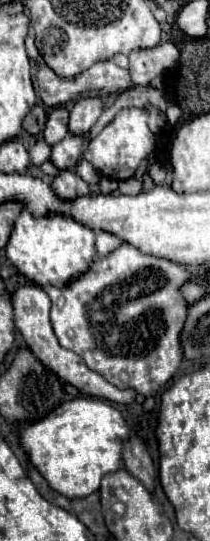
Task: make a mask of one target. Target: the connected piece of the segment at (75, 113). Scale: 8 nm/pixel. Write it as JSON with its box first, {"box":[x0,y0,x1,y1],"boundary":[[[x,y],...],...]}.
{"box":[68,98,102,134],"boundary":[[[80,98],[70,110],[68,132],[72,132],[72,134],[88,132],[96,124],[100,114],[102,114],[102,100],[100,98]]]}

